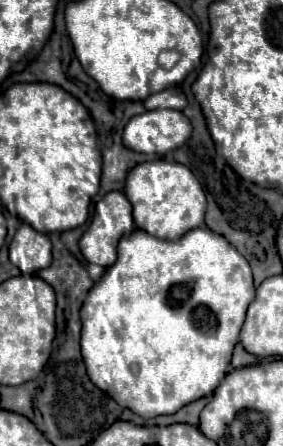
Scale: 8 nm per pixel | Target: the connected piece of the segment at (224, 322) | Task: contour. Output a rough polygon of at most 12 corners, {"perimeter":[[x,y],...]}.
{"perimeter":[[207,226],[135,230],[81,308],[97,388],[141,418],[225,378],[255,298]]}

